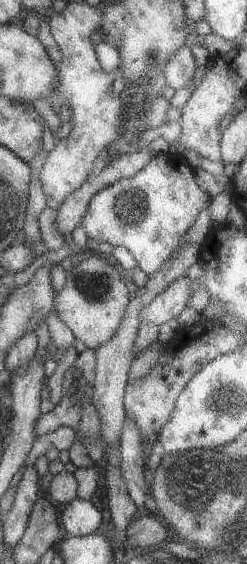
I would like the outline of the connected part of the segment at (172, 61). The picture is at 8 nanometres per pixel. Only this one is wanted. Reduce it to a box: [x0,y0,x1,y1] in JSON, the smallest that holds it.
[164,46,196,92]

